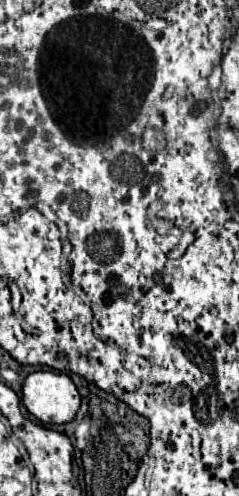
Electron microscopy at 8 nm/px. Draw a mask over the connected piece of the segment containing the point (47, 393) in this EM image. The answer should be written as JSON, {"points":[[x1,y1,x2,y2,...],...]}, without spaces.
{"points":[[32,372,24,380,22,402,44,424,66,424,76,418,80,394,68,374]]}

